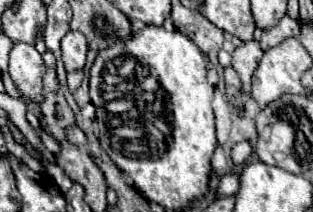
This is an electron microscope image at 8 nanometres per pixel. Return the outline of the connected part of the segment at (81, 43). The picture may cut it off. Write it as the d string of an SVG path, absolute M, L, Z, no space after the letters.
M68 31L66 37L62 39L62 61L68 73L84 67L86 51L88 43L84 41L84 35L80 31Z

